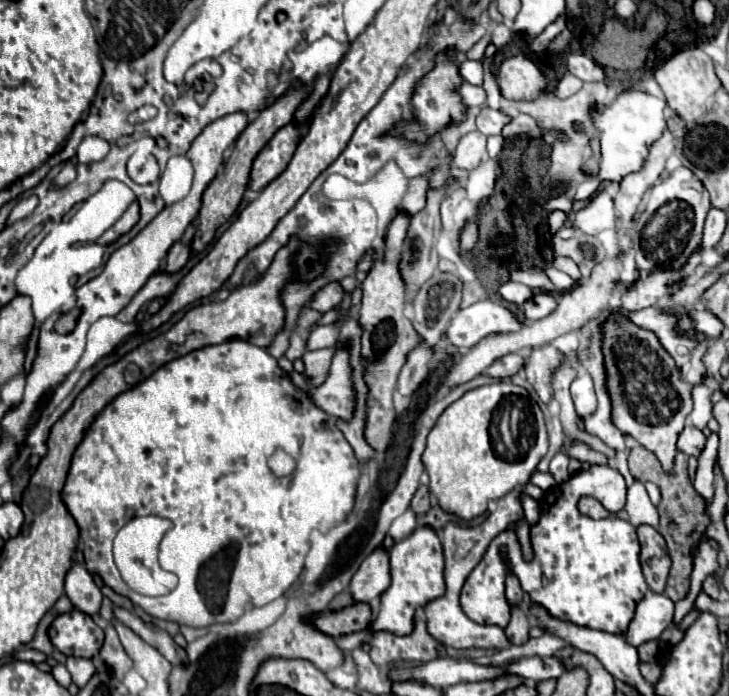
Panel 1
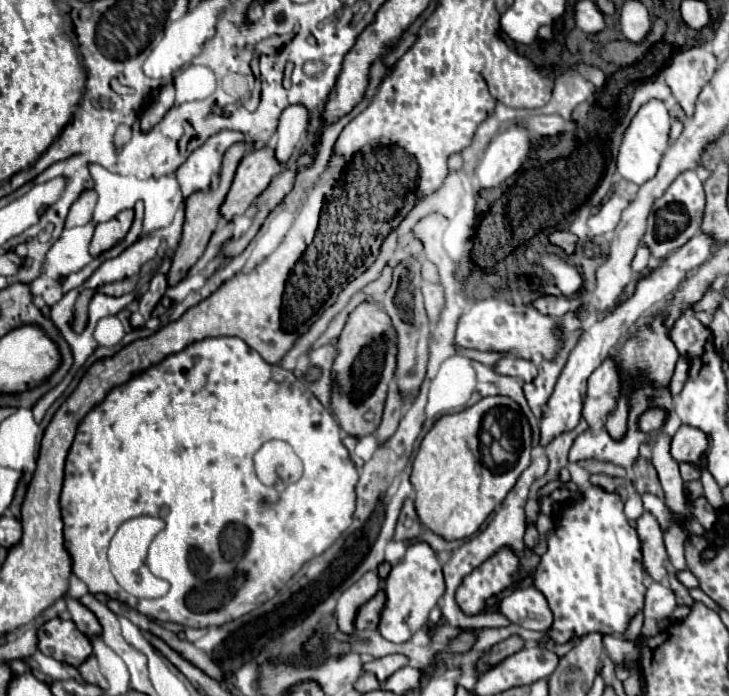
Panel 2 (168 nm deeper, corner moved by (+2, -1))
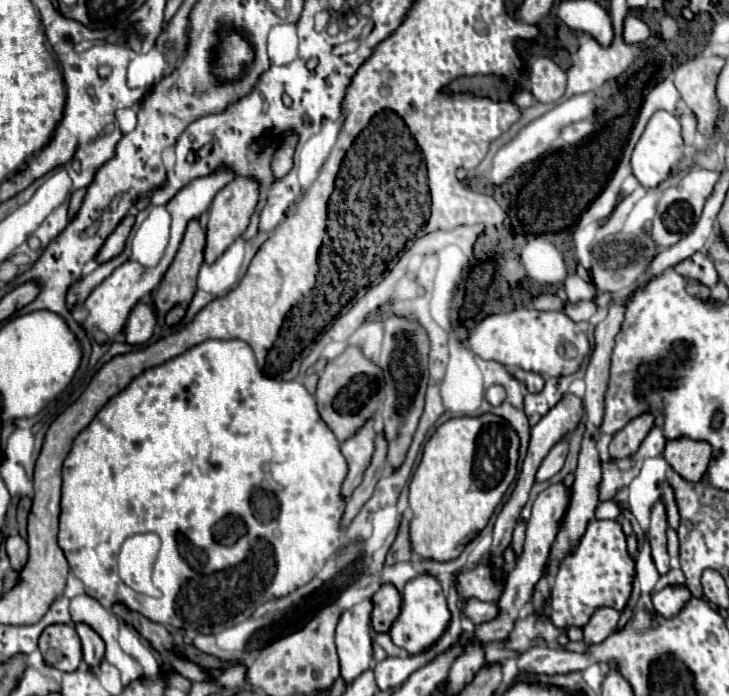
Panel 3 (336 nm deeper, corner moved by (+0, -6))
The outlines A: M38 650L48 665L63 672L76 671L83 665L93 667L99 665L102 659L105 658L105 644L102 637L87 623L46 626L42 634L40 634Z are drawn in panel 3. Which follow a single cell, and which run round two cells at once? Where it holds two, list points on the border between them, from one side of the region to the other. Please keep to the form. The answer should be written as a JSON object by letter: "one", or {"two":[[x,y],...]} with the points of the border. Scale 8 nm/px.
{"A":{"two":[[74,625],[75,632],[80,639],[82,661],[84,664]]}}

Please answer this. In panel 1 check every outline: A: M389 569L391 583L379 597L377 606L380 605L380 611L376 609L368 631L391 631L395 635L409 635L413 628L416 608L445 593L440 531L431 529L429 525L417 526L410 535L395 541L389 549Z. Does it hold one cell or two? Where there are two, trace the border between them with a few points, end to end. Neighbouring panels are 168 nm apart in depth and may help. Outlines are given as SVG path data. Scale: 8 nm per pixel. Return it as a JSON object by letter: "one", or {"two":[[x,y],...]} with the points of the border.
{"A":"one"}

